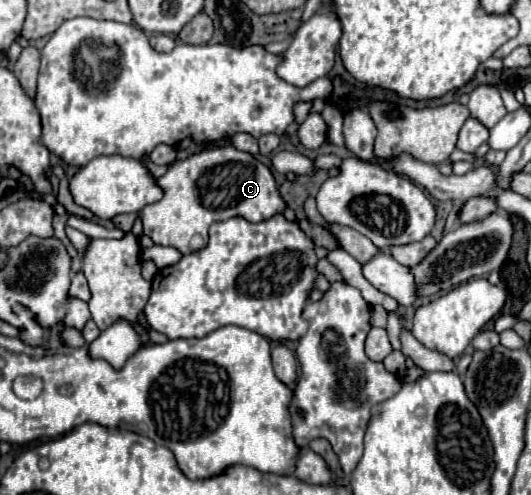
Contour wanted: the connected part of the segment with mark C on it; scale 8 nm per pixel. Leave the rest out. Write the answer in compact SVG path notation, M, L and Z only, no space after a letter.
M231 143L171 163L157 183L163 189L163 199L143 207L143 235L151 237L155 245L169 245L181 253L189 253L189 241L193 235L207 239L207 229L213 221L225 221L239 215L251 223L259 223L285 209L285 201L277 191L269 167Z

